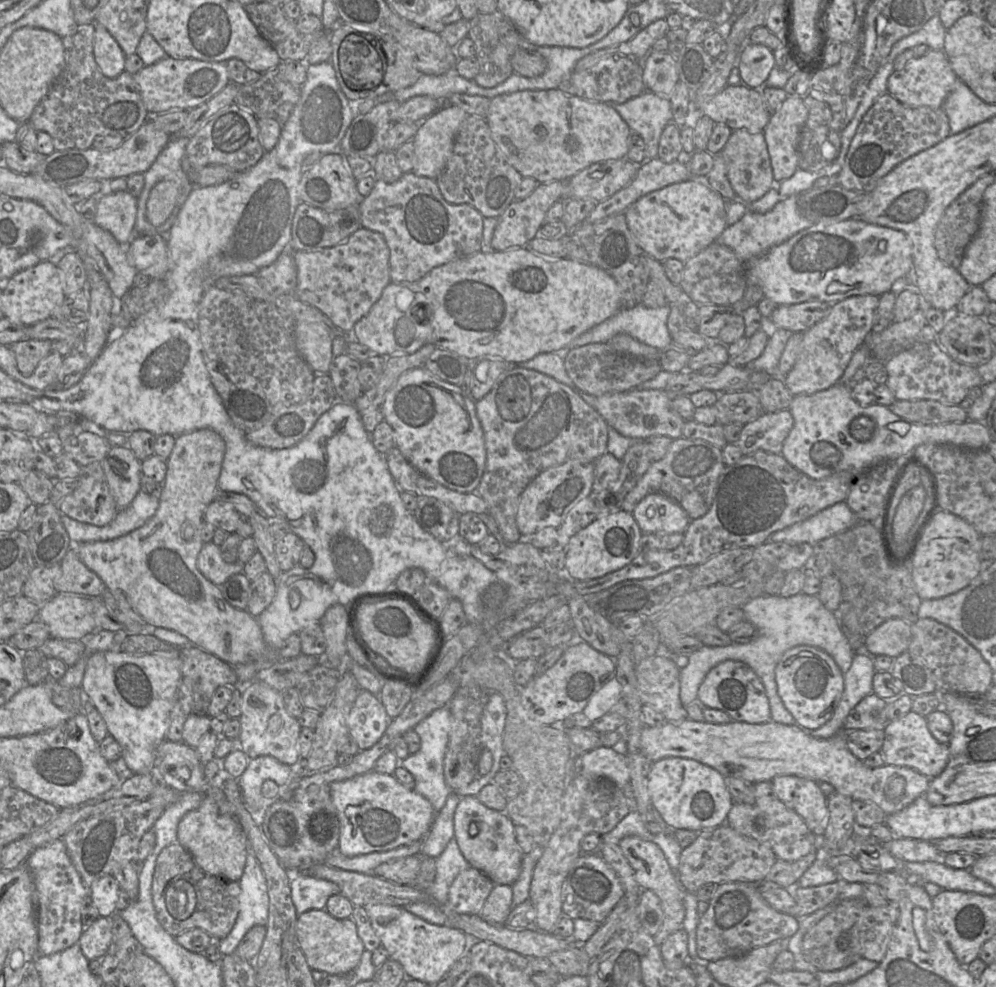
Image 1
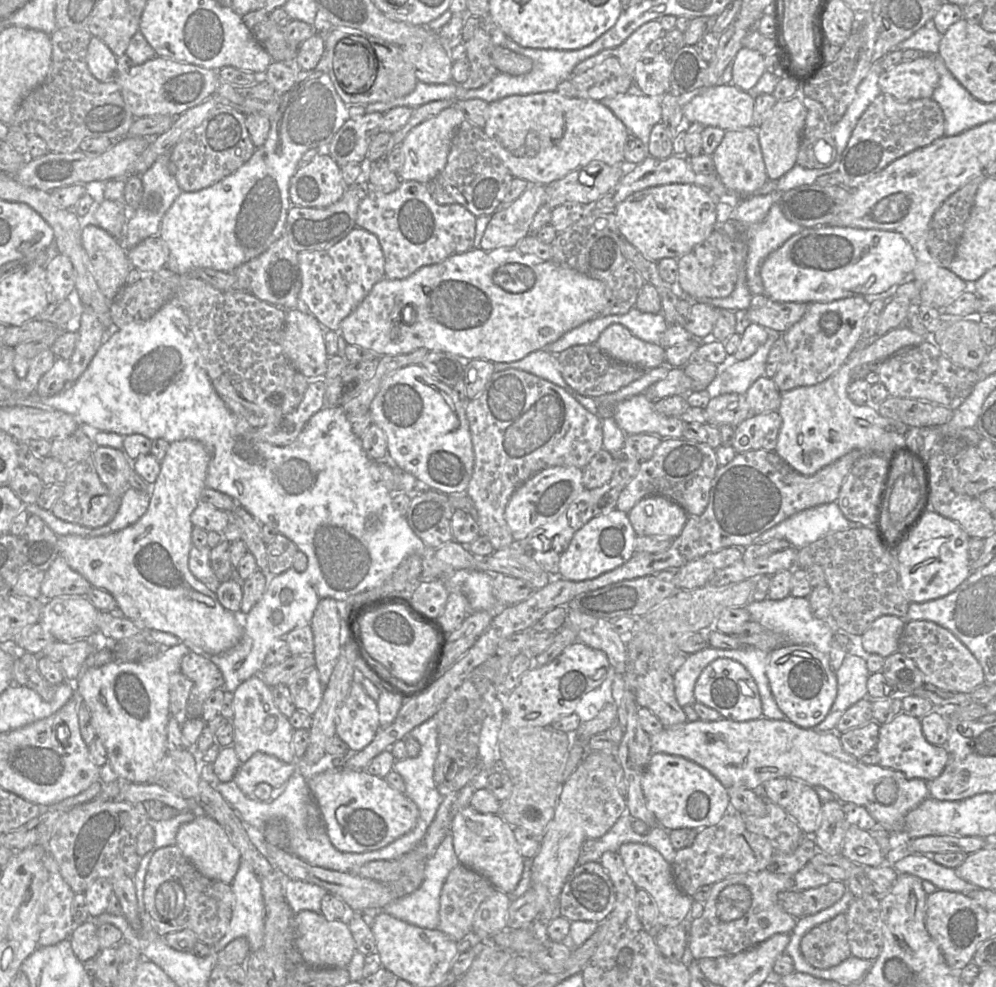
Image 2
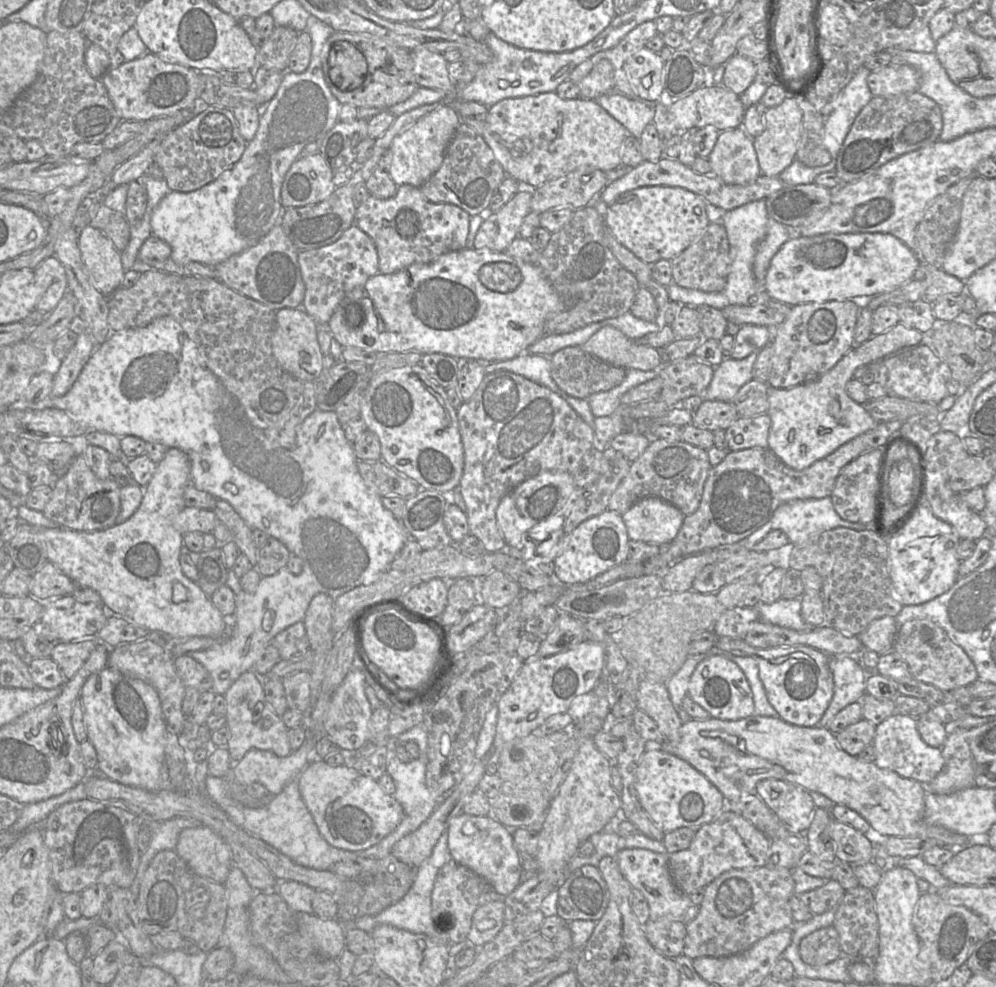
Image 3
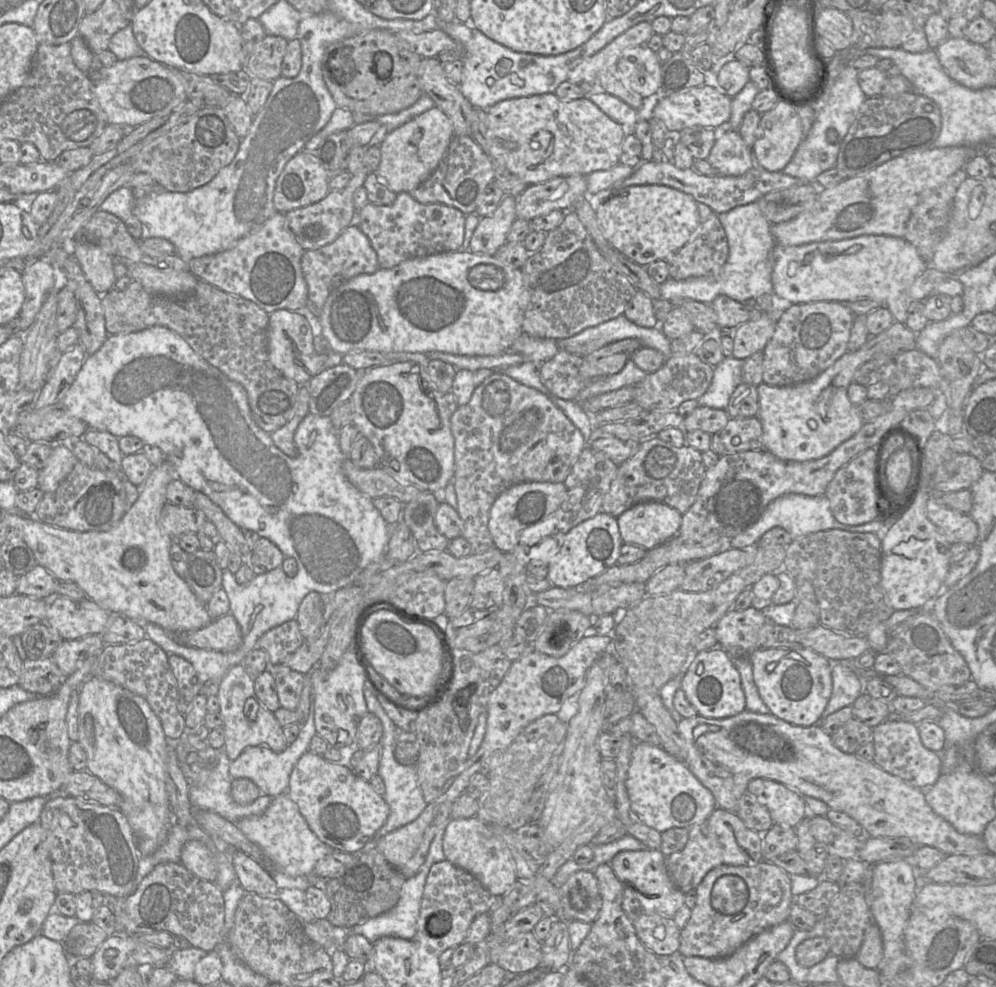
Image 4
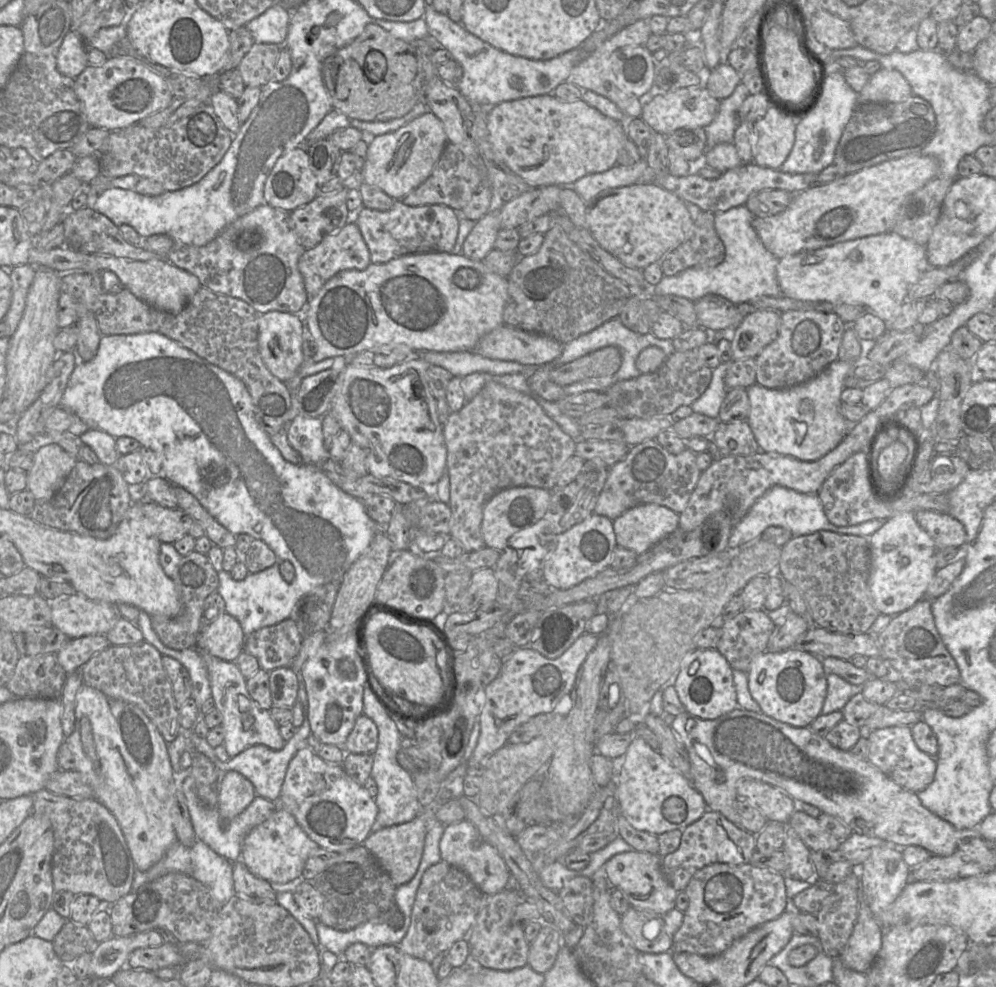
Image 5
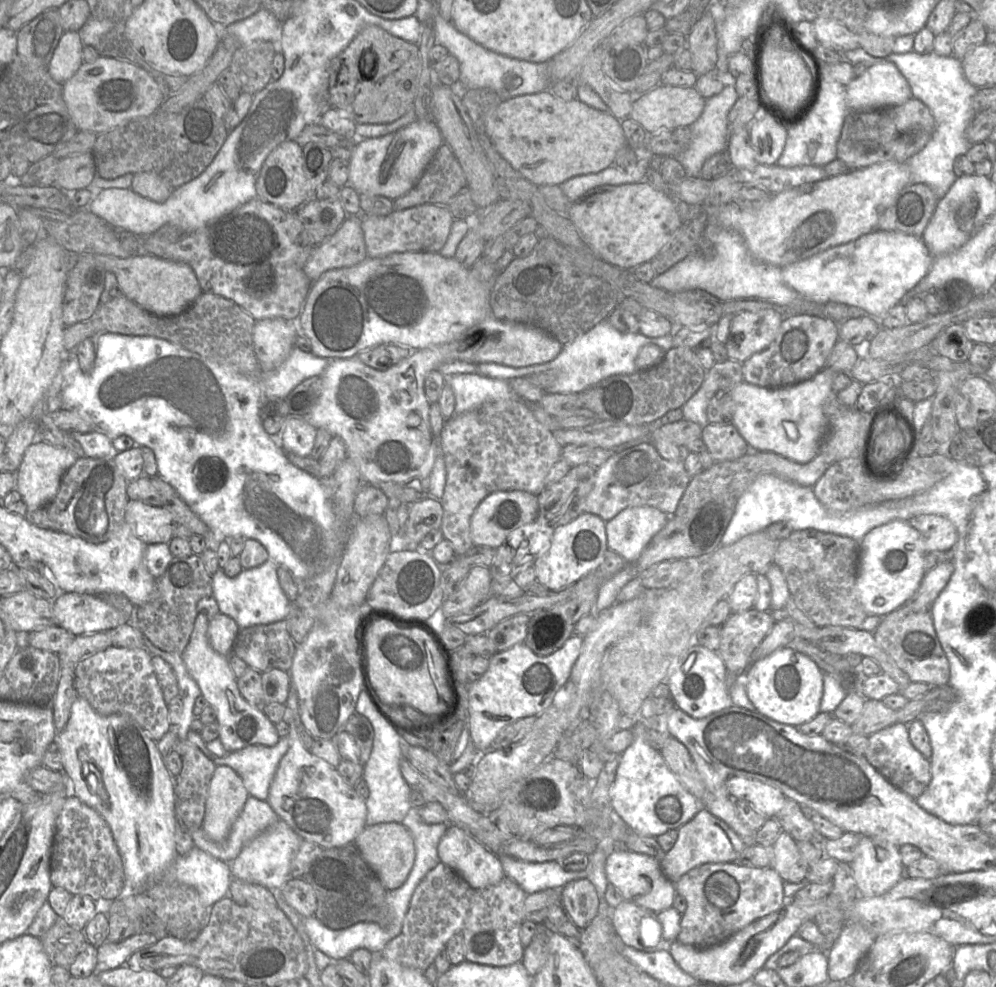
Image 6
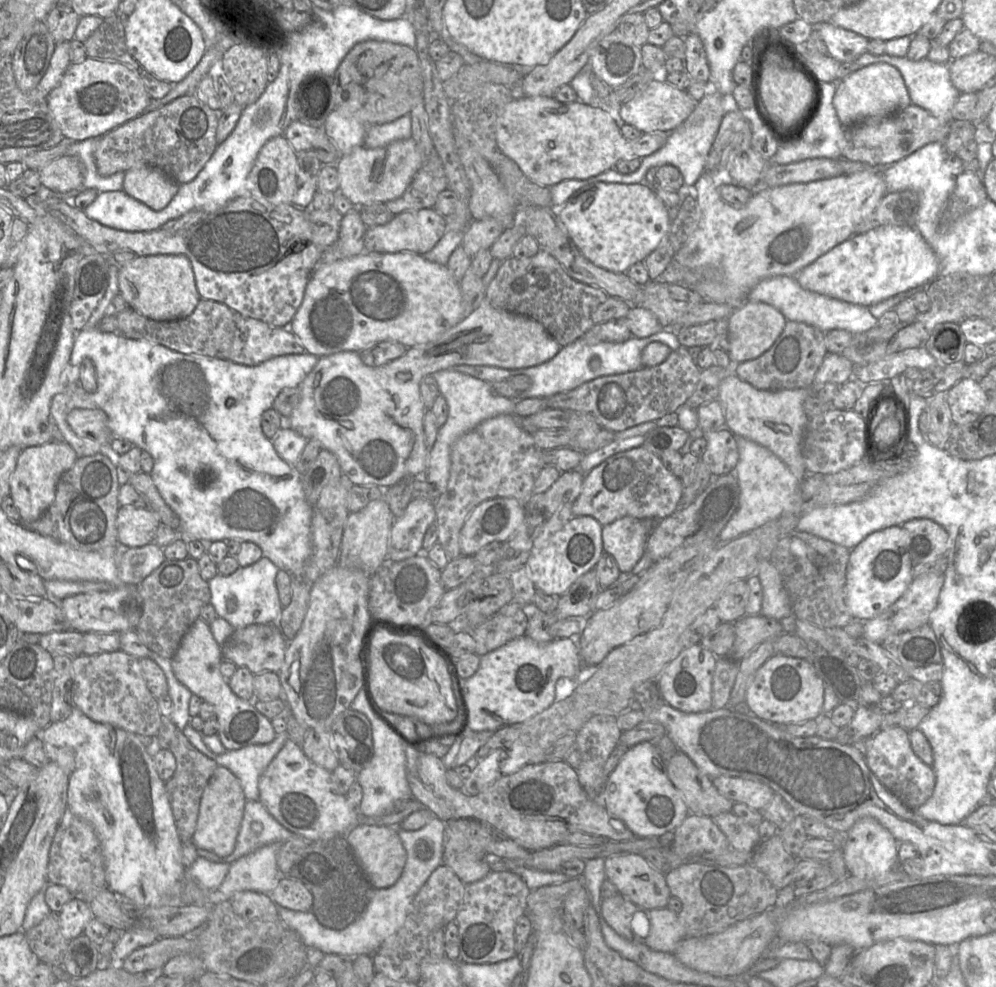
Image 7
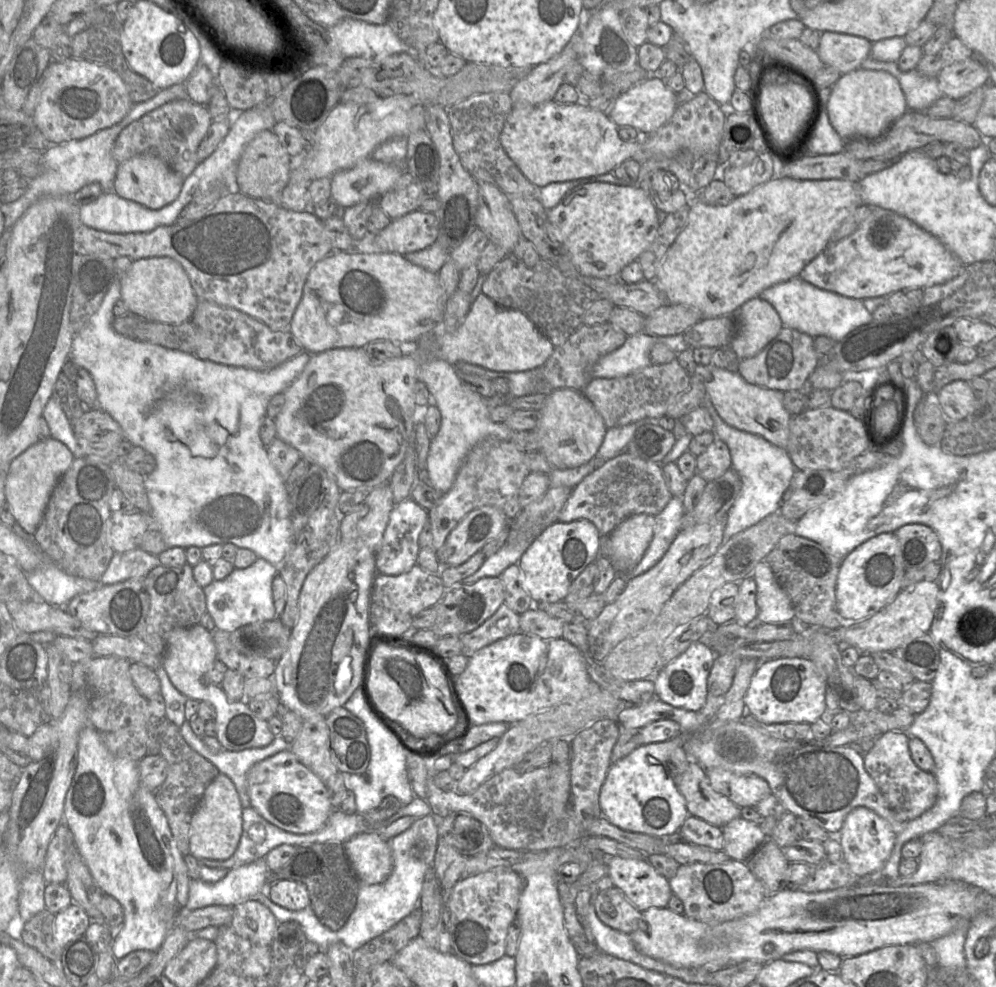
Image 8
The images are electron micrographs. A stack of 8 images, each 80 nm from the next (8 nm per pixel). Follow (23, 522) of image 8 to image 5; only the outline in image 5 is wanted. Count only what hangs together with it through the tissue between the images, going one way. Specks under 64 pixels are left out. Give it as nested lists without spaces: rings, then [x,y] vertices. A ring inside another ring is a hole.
[[[49,444],[39,448],[34,453],[33,465],[27,471],[27,490],[29,490],[36,501],[49,500],[62,486],[76,464],[77,459],[62,449],[57,444]]]

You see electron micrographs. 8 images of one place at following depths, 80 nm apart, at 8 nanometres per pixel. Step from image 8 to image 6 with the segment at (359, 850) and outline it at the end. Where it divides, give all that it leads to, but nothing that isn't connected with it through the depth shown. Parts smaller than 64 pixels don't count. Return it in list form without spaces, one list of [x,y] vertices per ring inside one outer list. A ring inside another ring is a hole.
[[[384,822],[366,825],[354,840],[365,862],[379,876],[387,890],[404,884],[415,862],[415,845],[412,833],[401,822]]]

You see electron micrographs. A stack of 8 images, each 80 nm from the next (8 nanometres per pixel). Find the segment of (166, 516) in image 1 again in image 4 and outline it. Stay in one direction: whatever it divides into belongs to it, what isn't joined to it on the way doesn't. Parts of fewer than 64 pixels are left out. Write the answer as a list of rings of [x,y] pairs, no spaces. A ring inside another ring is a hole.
[[[165,461],[163,464],[153,467],[150,475],[145,480],[142,486],[140,487],[139,497],[133,506],[128,509],[119,523],[107,531],[86,531],[86,532],[77,532],[64,528],[55,527],[52,525],[48,525],[37,520],[34,515],[24,515],[20,514],[17,511],[4,512],[1,522],[5,522],[10,529],[19,530],[26,544],[33,551],[34,556],[37,561],[37,565],[44,567],[54,578],[56,578],[60,582],[73,582],[77,584],[87,595],[87,597],[94,602],[96,602],[101,608],[109,611],[110,613],[119,613],[124,614],[131,620],[142,620],[146,623],[154,623],[169,633],[176,632],[189,632],[198,630],[206,625],[208,625],[213,619],[207,612],[206,604],[200,602],[195,596],[194,592],[191,590],[186,581],[180,577],[172,567],[171,559],[170,559],[170,548],[173,541],[177,539],[173,539],[162,529],[160,525],[160,514],[163,507],[167,504],[166,500],[166,489],[168,484],[176,478],[174,470],[171,464]]]

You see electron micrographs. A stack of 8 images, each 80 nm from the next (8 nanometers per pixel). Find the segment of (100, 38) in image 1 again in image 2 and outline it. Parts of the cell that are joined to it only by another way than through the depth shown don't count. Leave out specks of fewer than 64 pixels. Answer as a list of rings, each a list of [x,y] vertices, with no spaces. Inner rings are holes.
[[[92,36],[87,51],[91,74],[101,82],[113,81],[117,75],[117,57],[98,37]]]

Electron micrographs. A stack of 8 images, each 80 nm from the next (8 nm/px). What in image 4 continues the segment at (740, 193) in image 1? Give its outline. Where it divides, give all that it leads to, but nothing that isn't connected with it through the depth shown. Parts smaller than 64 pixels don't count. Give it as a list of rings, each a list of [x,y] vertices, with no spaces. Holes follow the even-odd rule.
[[[738,131],[719,132],[707,158],[719,175],[740,176],[754,167],[752,149],[746,145]]]

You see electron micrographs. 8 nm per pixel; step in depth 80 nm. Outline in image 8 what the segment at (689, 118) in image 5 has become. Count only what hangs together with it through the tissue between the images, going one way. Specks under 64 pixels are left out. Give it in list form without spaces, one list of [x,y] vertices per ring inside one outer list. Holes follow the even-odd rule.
[[[650,74],[645,80],[622,92],[616,98],[608,116],[618,127],[631,126],[640,134],[650,134],[672,118],[678,105],[678,95],[671,91],[663,80]]]

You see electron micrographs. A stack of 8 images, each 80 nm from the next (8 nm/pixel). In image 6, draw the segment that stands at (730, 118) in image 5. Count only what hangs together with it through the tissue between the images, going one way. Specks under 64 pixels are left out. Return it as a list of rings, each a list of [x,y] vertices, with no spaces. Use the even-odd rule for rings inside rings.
[[[733,84],[721,93],[706,99],[703,113],[691,127],[692,142],[678,156],[687,176],[699,176],[704,162],[727,149],[730,134],[728,114],[739,99]]]

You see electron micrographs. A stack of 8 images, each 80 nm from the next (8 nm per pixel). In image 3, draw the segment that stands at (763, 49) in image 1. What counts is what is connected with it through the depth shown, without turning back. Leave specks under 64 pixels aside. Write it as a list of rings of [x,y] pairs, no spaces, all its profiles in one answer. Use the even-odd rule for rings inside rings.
[[[735,54],[728,60],[723,76],[726,89],[737,95],[743,94],[757,77],[756,62]]]

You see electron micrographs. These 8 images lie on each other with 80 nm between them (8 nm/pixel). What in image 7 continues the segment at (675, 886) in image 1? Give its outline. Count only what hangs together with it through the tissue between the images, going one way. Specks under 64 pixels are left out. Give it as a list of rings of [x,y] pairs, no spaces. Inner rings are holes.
[[[625,854],[605,860],[606,878],[623,897],[645,911],[666,908],[671,897],[665,874],[655,869],[641,854]]]

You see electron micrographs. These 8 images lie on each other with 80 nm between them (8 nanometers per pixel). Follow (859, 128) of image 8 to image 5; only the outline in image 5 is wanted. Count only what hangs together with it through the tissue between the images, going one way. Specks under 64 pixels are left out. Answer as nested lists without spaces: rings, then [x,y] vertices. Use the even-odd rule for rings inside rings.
[[[881,68],[859,92],[860,102],[899,103],[913,95],[912,87],[897,70]]]

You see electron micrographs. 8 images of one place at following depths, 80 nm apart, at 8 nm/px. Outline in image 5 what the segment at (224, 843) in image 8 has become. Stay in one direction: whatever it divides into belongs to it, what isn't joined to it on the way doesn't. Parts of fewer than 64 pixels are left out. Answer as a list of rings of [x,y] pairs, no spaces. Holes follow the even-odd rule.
[[[228,771],[219,783],[218,810],[225,820],[242,813],[257,796],[253,784],[242,774]]]

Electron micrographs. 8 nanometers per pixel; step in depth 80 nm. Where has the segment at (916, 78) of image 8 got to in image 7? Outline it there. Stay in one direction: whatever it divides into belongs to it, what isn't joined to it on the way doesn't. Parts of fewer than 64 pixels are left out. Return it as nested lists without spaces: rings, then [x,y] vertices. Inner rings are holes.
[[[869,52],[862,54],[855,63],[862,67],[877,63],[887,63],[896,67],[904,79],[912,104],[929,111],[942,122],[951,123],[953,121],[951,111],[961,93],[951,82],[948,64],[935,63],[927,58],[912,61],[907,57],[896,57],[887,54],[873,55]]]

